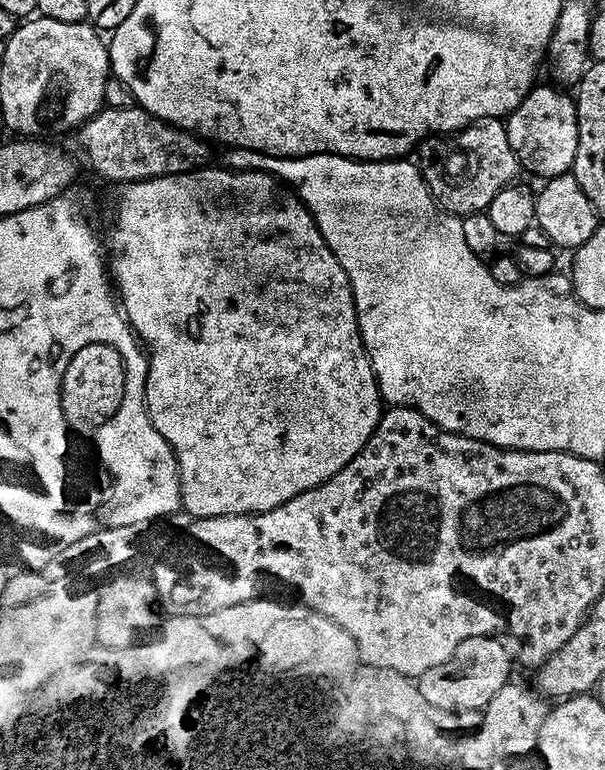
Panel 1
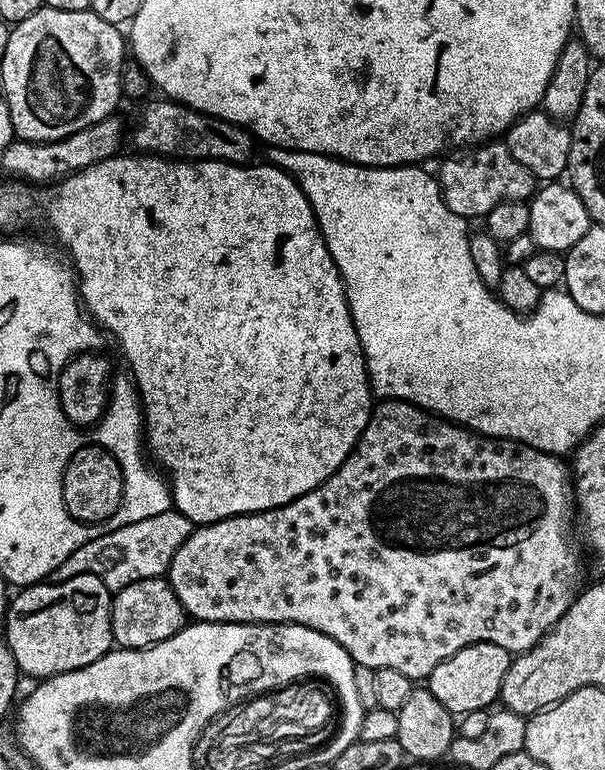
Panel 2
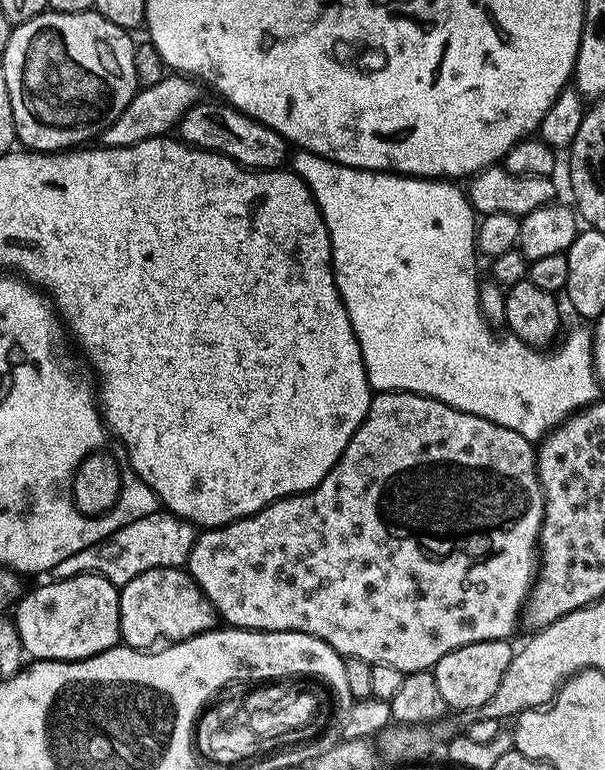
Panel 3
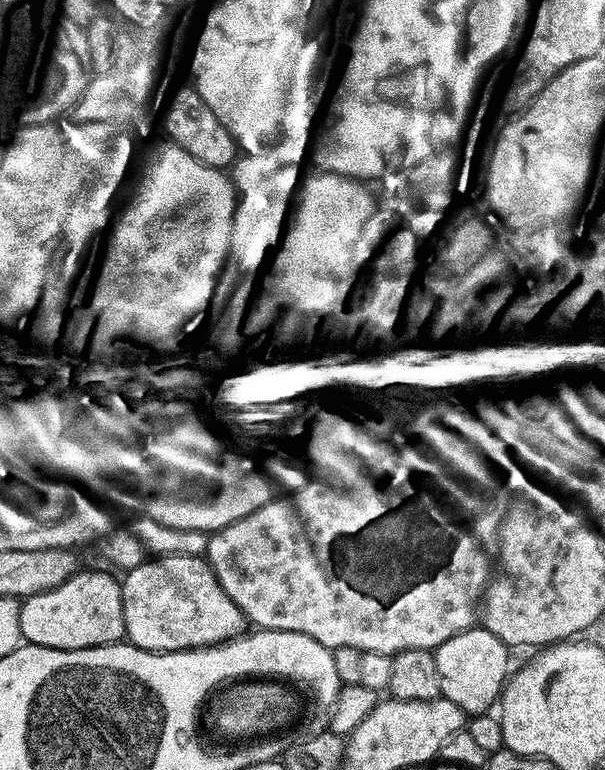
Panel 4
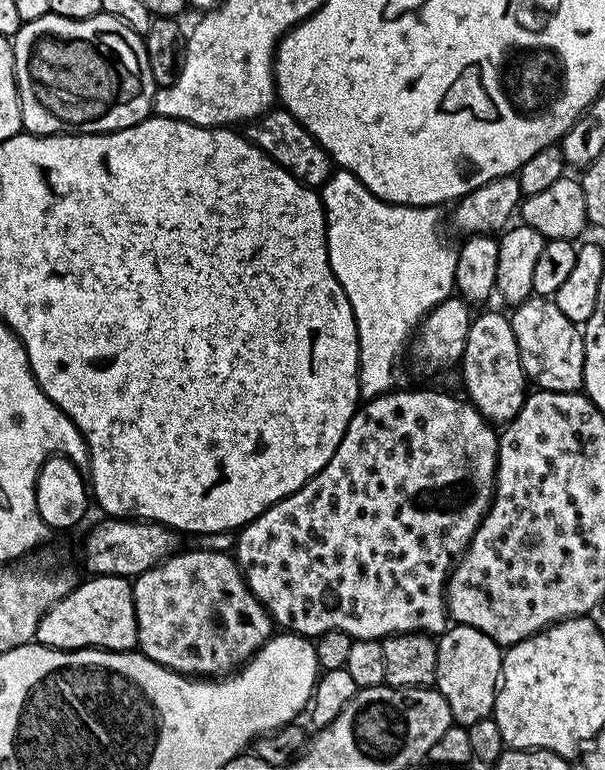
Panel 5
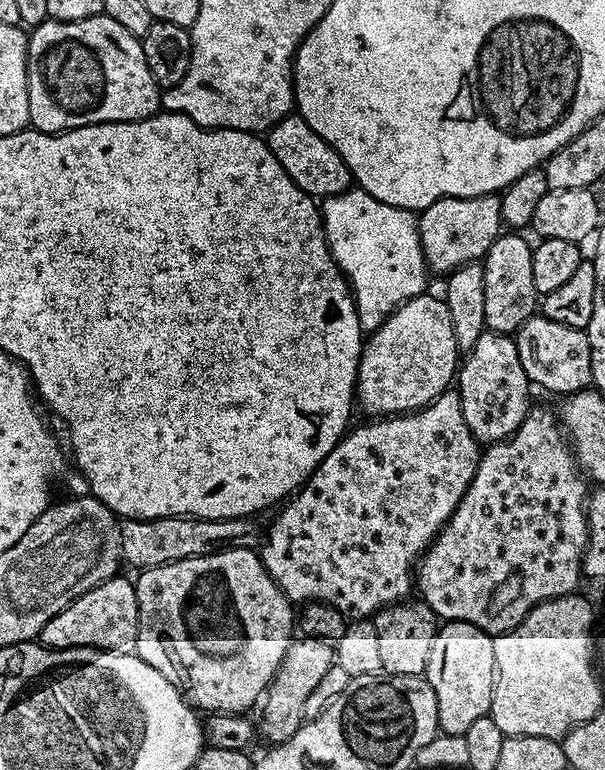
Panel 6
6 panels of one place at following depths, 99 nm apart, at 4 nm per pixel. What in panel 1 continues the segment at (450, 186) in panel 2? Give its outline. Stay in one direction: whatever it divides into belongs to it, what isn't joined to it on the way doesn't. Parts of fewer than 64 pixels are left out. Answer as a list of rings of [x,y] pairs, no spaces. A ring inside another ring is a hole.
[[[489,118],[486,120],[475,120],[473,124],[468,124],[459,132],[449,135],[447,138],[425,138],[418,145],[418,167],[424,175],[424,181],[436,203],[450,212],[454,216],[461,218],[468,216],[472,212],[483,212],[494,202],[494,197],[498,195],[498,190],[502,190],[506,185],[513,183],[516,176],[522,172],[518,157],[511,149],[507,137],[507,126],[500,118]]]

